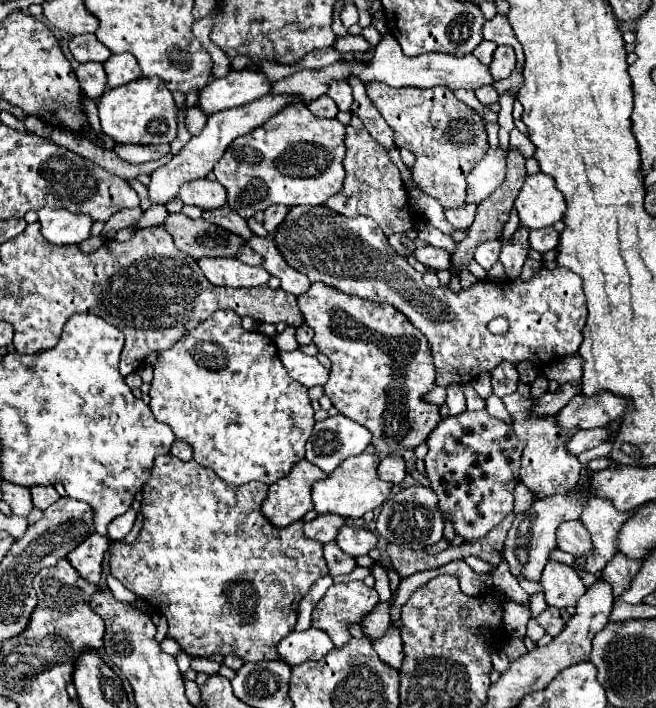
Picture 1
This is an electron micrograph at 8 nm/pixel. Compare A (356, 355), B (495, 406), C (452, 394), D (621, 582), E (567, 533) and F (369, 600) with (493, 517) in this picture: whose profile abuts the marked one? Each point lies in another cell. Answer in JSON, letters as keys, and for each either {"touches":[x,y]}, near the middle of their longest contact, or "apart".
{"A":{"touches":[431,430]},"B":{"touches":[497,418]},"C":{"touches":[458,413]},"D":"apart","E":"apart","F":"apart"}

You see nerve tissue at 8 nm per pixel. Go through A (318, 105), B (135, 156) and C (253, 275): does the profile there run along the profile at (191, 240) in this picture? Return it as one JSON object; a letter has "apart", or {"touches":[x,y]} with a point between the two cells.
{"A":"apart","B":"apart","C":{"touches":[216,256]}}

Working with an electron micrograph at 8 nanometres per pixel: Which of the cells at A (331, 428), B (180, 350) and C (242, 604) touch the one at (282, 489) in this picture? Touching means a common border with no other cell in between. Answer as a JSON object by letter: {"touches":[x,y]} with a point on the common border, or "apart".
{"A":{"touches":[317,466]},"B":{"touches":[287,474]},"C":{"touches":[269,519]}}

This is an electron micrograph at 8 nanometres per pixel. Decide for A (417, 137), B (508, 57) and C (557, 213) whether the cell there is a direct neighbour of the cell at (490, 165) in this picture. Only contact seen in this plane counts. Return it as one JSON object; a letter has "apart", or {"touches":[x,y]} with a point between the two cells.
{"A":{"touches":[469,173]},"B":"apart","C":"apart"}

